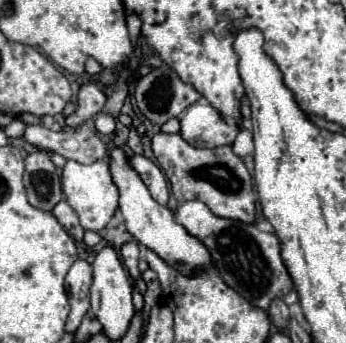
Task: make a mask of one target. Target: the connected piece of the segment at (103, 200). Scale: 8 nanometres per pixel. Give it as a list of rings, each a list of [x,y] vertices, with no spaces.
[[[68,160],[66,166],[62,168],[62,190],[66,202],[76,210],[84,230],[94,230],[94,232],[102,230],[118,208],[118,190],[108,172],[108,160],[100,160],[88,166]]]

